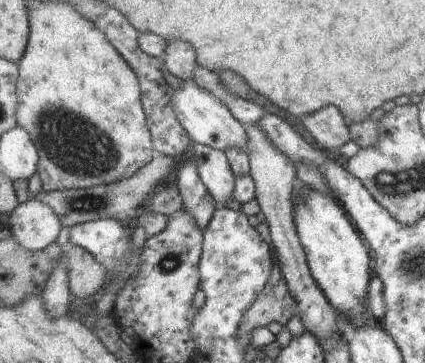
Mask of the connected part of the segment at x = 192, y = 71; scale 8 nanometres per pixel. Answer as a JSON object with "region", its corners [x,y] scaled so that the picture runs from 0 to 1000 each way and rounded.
{"region":[[[405,107],[391,129],[388,185],[424,220],[452,223],[466,190],[461,138],[440,113]]]}

